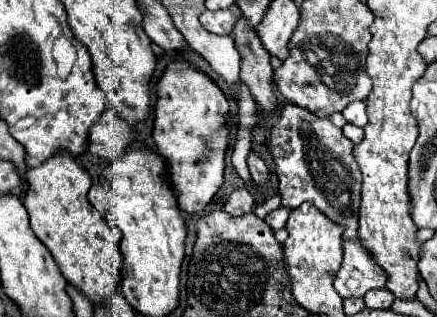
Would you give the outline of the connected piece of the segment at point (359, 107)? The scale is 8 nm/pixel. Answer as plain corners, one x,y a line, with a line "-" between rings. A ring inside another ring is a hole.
355,101
355,103
349,103
347,109
343,109
343,117
351,123
351,125
357,125
357,127
365,127
367,123
367,111
365,111
365,103
363,101

